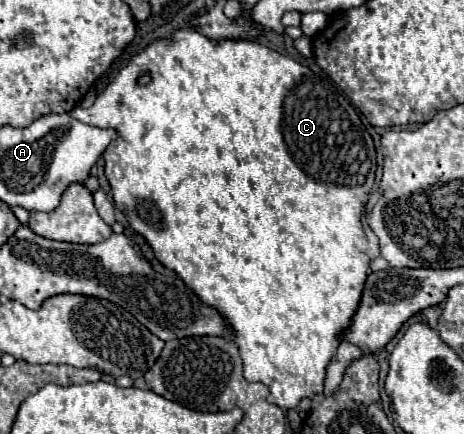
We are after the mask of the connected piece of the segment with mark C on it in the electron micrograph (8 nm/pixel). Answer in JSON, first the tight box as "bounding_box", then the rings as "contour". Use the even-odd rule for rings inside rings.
{"bounding_box":[70,26,378,410],"contour":[[[186,26],[186,28],[174,30],[174,32],[172,32],[170,36],[166,36],[166,38],[160,38],[160,40],[154,40],[152,44],[148,44],[140,54],[136,54],[136,56],[118,72],[118,76],[106,86],[106,90],[100,92],[100,94],[96,96],[96,102],[94,102],[90,108],[74,108],[70,114],[72,114],[76,120],[86,122],[86,124],[90,124],[90,126],[112,128],[112,130],[118,132],[118,138],[116,138],[116,140],[106,148],[106,152],[104,152],[104,164],[106,164],[106,166],[104,166],[104,174],[106,174],[106,178],[108,178],[108,184],[110,184],[110,190],[112,190],[112,198],[114,198],[116,208],[126,216],[128,224],[130,224],[130,226],[150,244],[150,248],[154,250],[156,260],[158,260],[160,264],[164,264],[166,268],[174,270],[174,272],[176,272],[176,274],[178,274],[178,276],[180,276],[180,278],[200,296],[202,302],[206,302],[208,306],[214,306],[214,308],[216,308],[218,312],[222,312],[222,316],[230,322],[230,326],[232,326],[232,330],[234,330],[234,342],[238,344],[240,356],[242,356],[242,362],[244,362],[244,378],[246,378],[248,382],[262,382],[262,384],[266,384],[268,390],[270,390],[268,402],[270,402],[270,404],[276,404],[276,406],[280,406],[280,408],[286,408],[286,410],[294,410],[302,398],[312,398],[312,396],[320,394],[320,392],[322,392],[322,384],[324,384],[326,364],[328,364],[330,358],[334,356],[334,350],[336,350],[338,344],[340,344],[340,334],[342,334],[342,330],[350,324],[350,318],[352,318],[354,310],[358,308],[358,302],[360,302],[360,296],[362,296],[362,288],[364,288],[364,280],[366,280],[366,276],[368,276],[368,264],[370,264],[372,258],[378,256],[378,238],[376,238],[374,232],[370,230],[370,226],[368,226],[368,222],[366,222],[366,216],[364,216],[364,206],[366,206],[368,194],[370,194],[370,190],[372,190],[372,186],[374,186],[376,152],[374,152],[374,142],[372,142],[370,134],[368,134],[366,128],[362,126],[360,116],[358,116],[358,112],[352,108],[352,104],[350,104],[350,100],[346,98],[346,94],[342,94],[342,90],[340,90],[334,82],[330,82],[326,76],[314,74],[308,66],[304,66],[304,64],[296,62],[294,58],[284,56],[284,54],[280,54],[280,52],[276,52],[276,50],[272,50],[272,48],[268,48],[268,46],[256,42],[256,40],[246,40],[246,38],[224,38],[224,40],[220,40],[220,42],[214,44],[208,36],[204,36],[204,34],[196,32],[194,28]],[[144,74],[150,76],[150,82],[148,82],[148,84],[138,84],[140,76],[144,76]]]}

